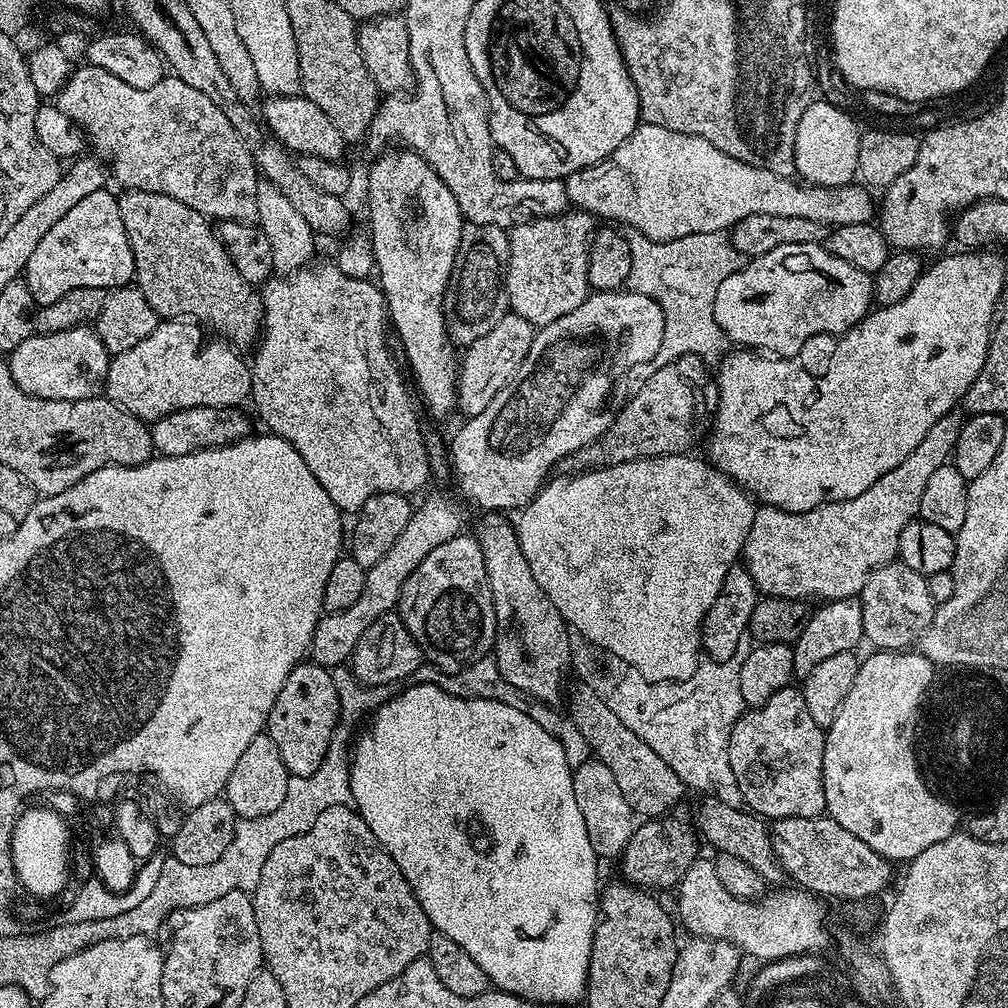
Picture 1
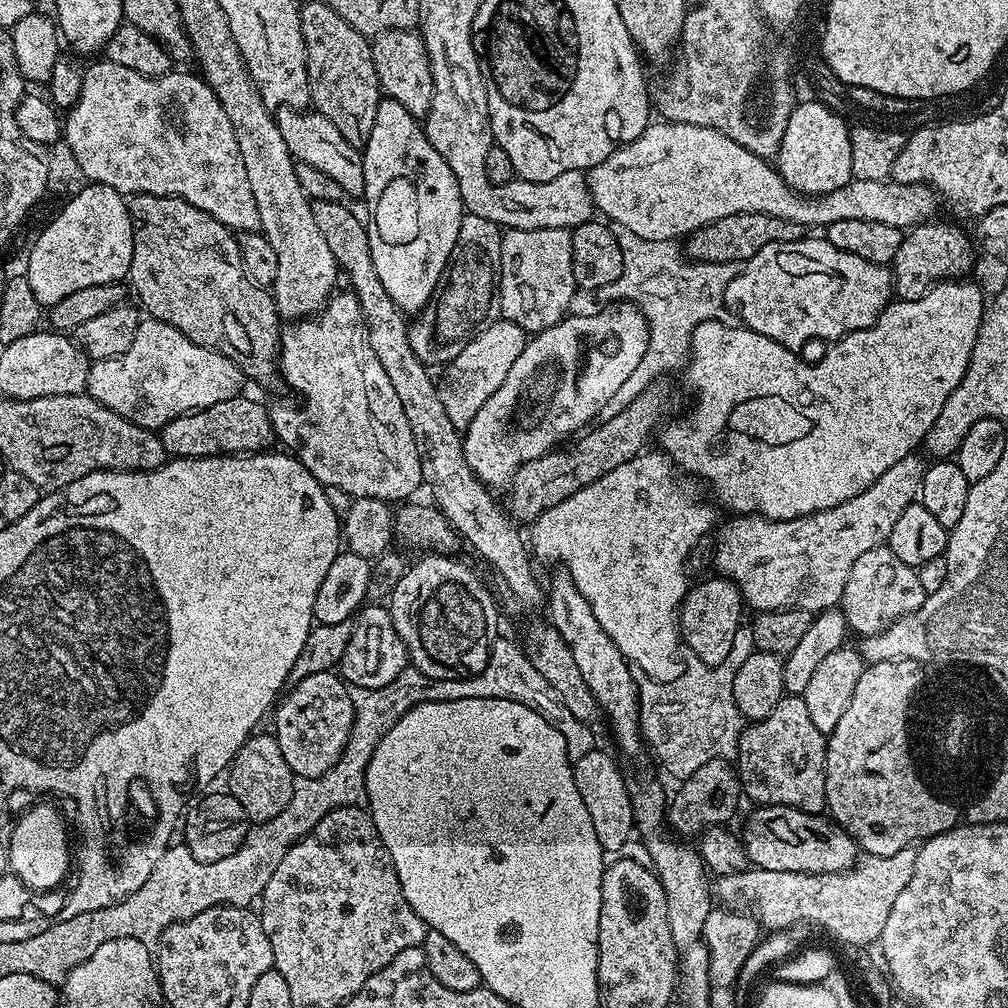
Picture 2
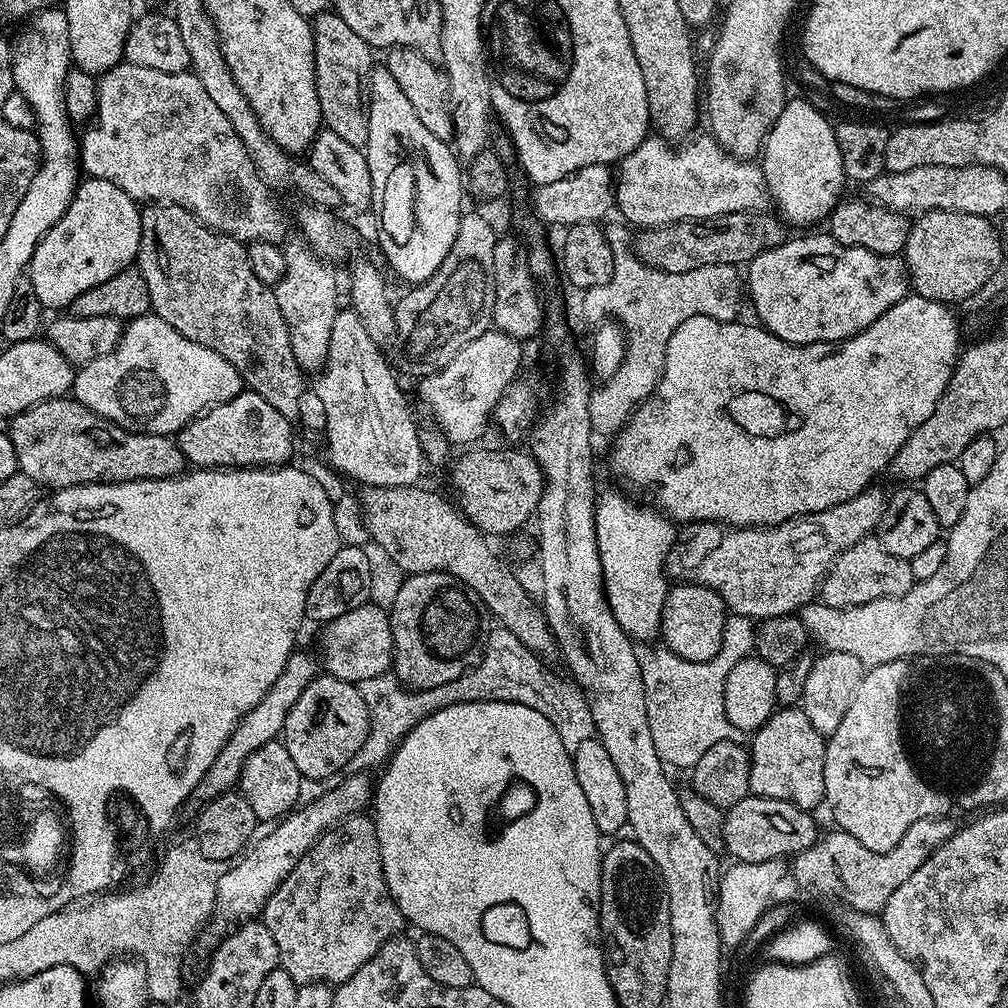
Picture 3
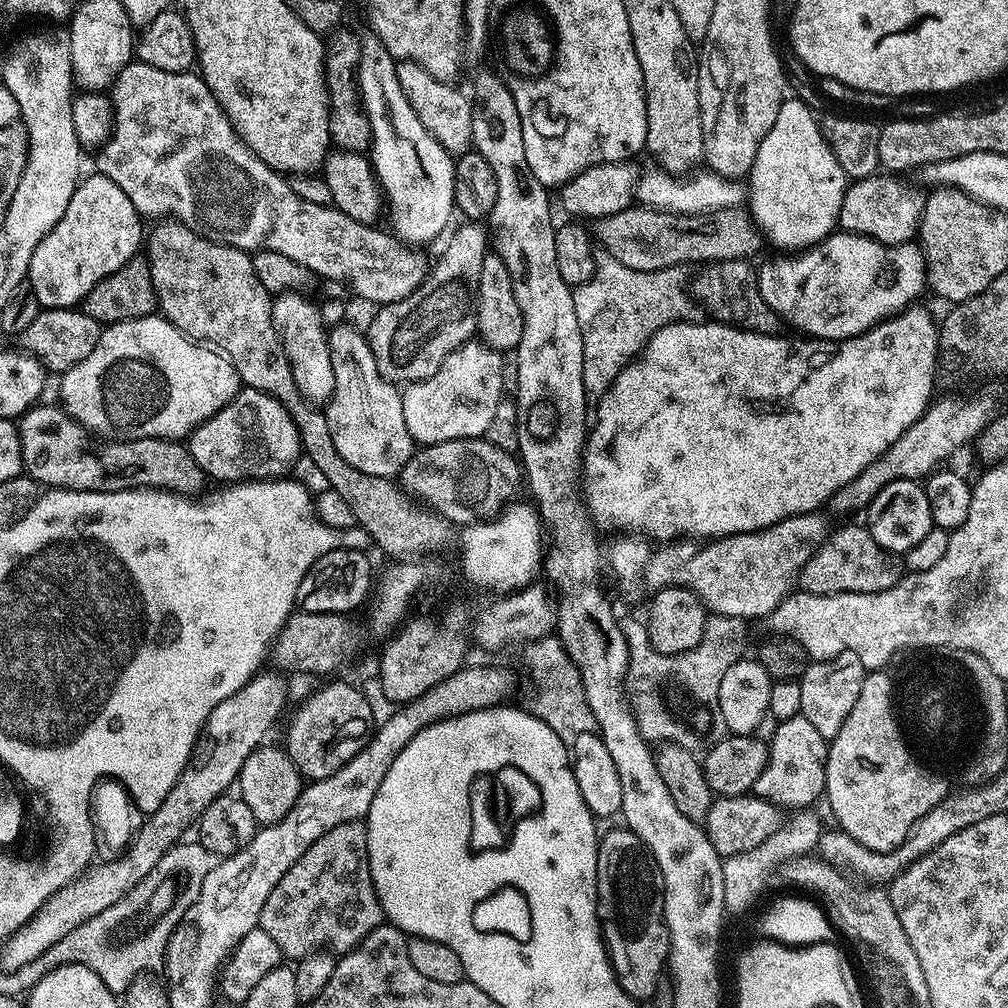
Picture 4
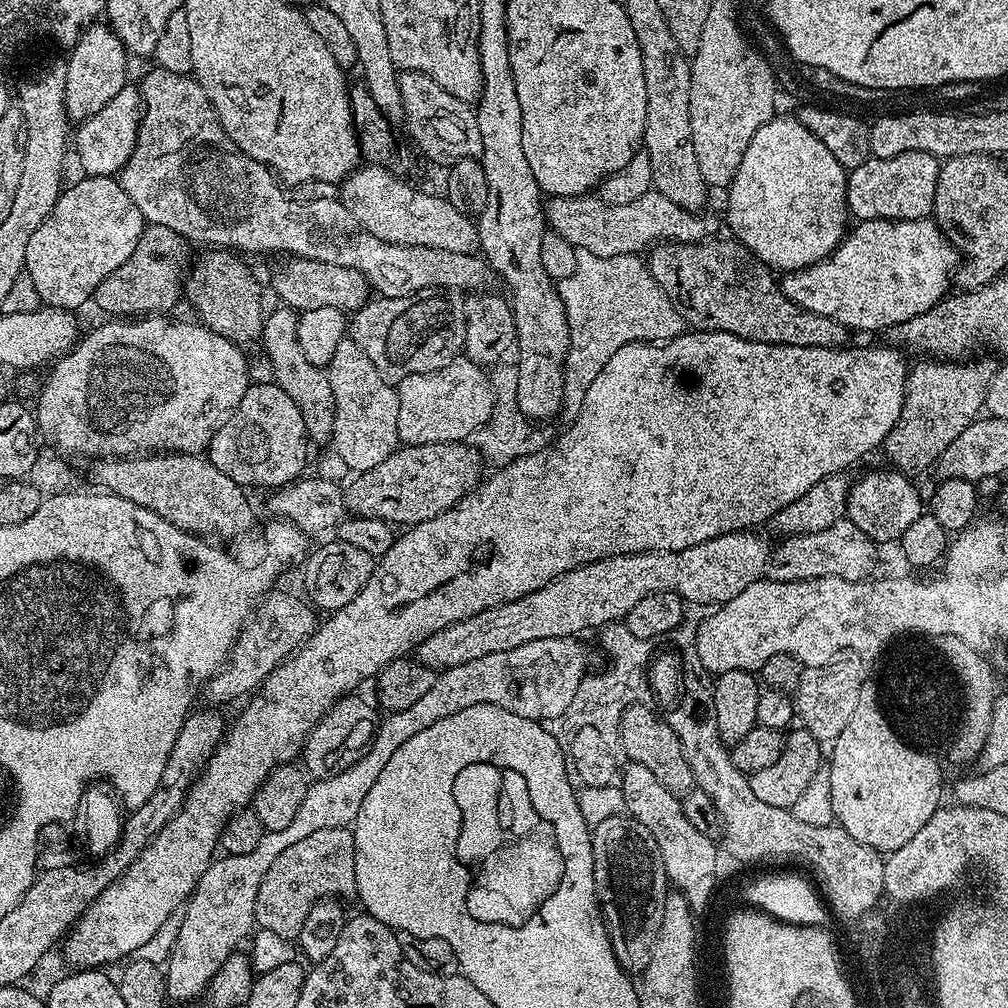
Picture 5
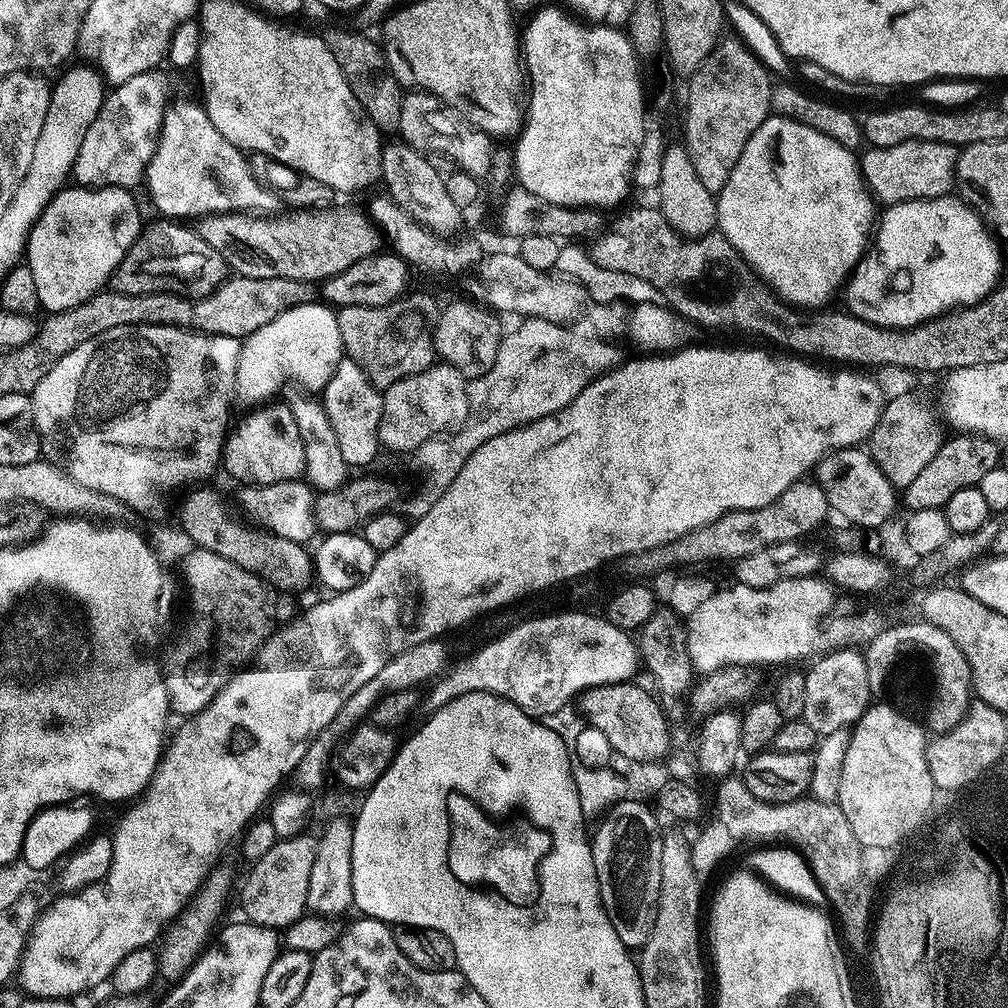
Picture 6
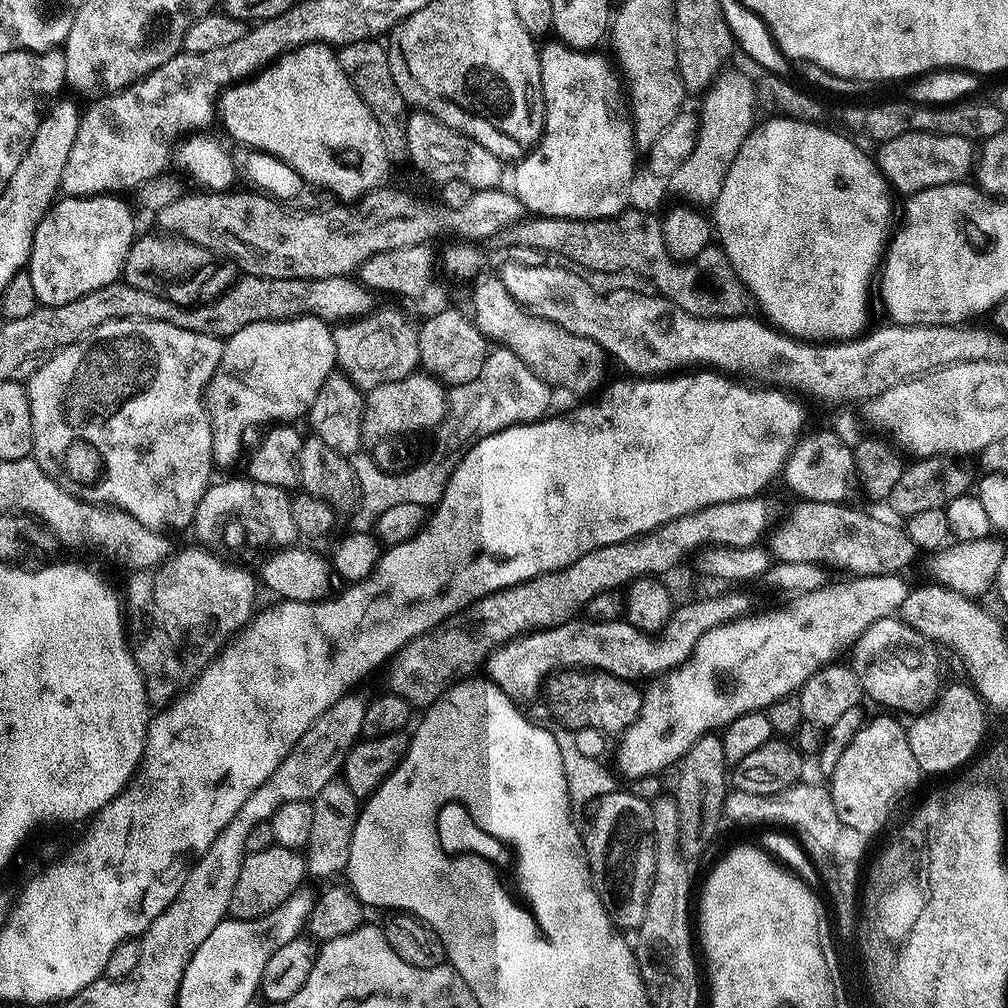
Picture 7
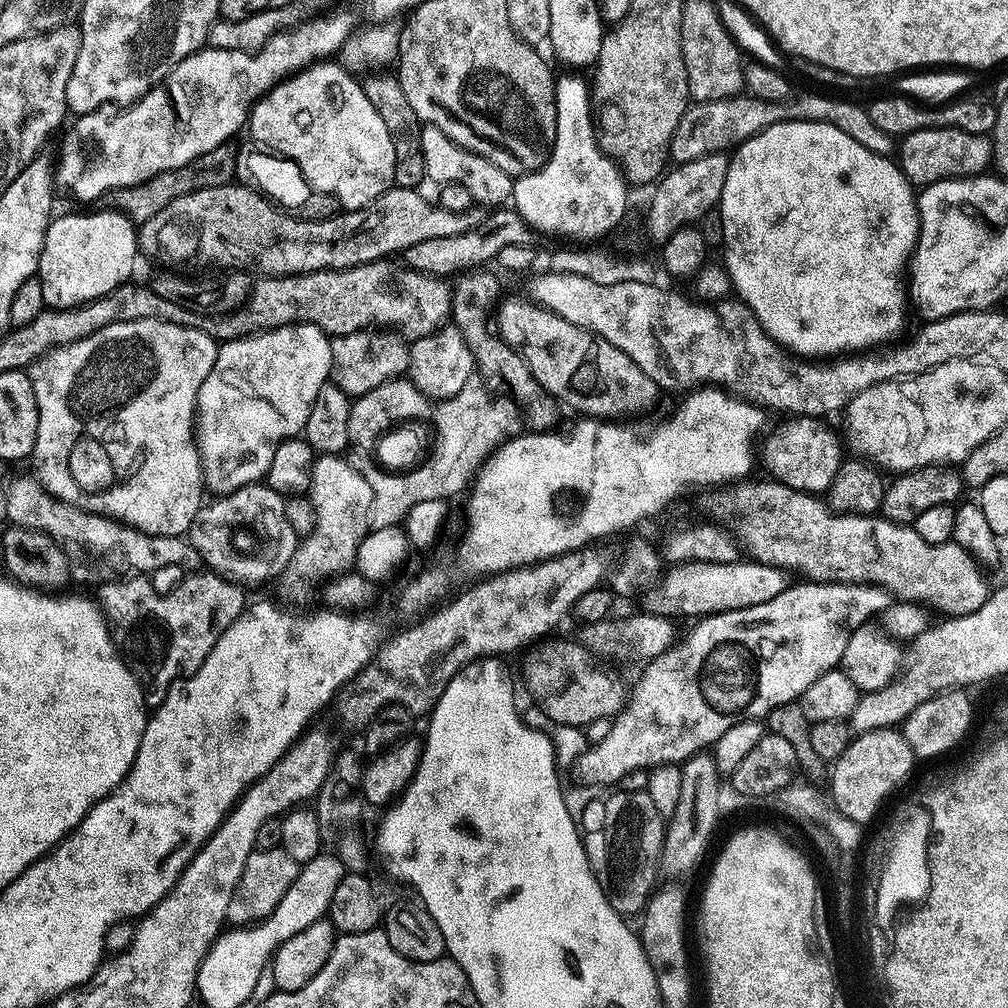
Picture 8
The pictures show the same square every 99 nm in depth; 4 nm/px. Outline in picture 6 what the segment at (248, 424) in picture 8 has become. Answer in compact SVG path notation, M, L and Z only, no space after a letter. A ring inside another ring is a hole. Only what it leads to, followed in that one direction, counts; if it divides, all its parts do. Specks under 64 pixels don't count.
M313 302L294 306L286 310L286 314L278 314L274 322L262 326L254 334L243 337L238 358L238 374L236 375L236 396L252 402L268 402L273 399L276 391L279 393L285 387L284 379L293 376L301 380L303 387L309 393L319 393L334 378L338 370L338 362L345 359L346 353L342 346L342 334L338 334L338 318L336 312L323 302Z

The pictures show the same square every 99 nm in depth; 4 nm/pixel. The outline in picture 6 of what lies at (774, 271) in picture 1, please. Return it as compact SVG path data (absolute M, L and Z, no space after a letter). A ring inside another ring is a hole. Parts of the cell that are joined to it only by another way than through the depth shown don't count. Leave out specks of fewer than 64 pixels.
M949 194L933 200L889 204L879 213L874 239L852 269L843 289L847 311L883 328L913 328L954 308L977 304L991 294L1002 275L997 241L990 235L981 213L979 216L954 197Z

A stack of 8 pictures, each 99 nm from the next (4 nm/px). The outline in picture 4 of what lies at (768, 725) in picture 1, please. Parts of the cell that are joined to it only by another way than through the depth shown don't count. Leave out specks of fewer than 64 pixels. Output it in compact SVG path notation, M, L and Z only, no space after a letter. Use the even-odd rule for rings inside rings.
M801 715L779 721L775 727L768 744L768 761L762 774L758 774L752 792L781 810L809 809L819 796L821 799L825 795L829 741L824 740L813 724Z

